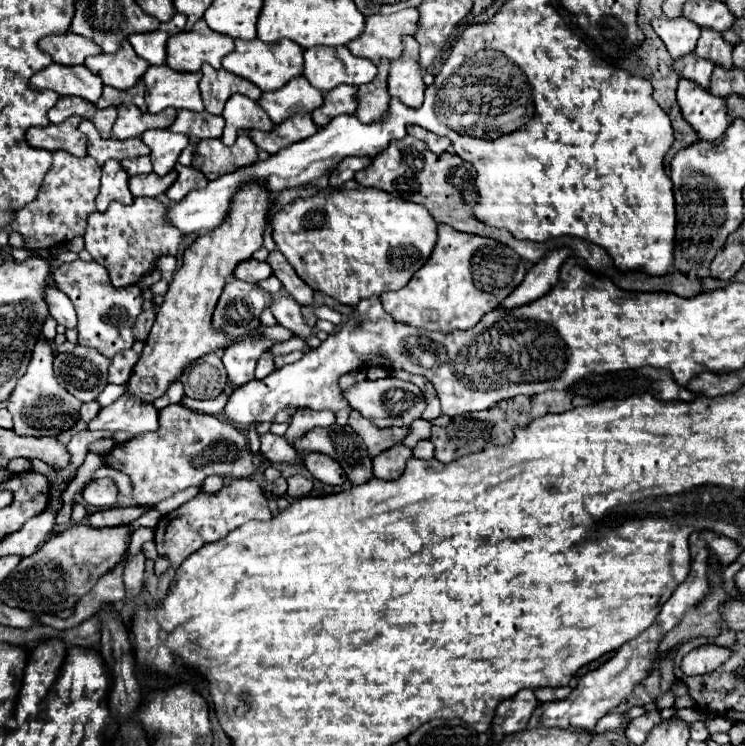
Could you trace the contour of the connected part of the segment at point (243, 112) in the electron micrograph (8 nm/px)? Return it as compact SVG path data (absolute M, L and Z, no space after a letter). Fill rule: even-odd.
M233 94L229 98L223 110L223 118L225 118L225 132L221 140L227 146L235 142L239 130L253 130L253 128L271 130L275 126L271 118L265 114L265 110L255 100L241 96L241 94Z

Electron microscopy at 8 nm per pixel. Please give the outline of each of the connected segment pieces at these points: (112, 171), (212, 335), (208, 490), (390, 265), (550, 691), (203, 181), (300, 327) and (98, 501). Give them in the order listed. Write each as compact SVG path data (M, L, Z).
M117 160L105 162L103 176L101 176L101 190L97 196L97 210L105 210L113 200L121 204L131 204L133 194L127 188L127 180L129 176Z
M247 186L235 194L229 218L215 230L199 236L183 254L183 266L173 274L165 302L159 306L155 324L145 340L139 362L135 364L129 380L127 394L141 402L153 404L167 388L177 382L183 370L205 354L225 350L229 338L223 330L213 328L213 310L227 280L231 280L237 264L249 260L255 250L263 246L265 214L269 212L269 194L261 186Z
M212 475L205 479L201 492L206 494L217 493L224 486L224 478L222 476Z
M325 188L313 198L291 202L273 218L273 238L277 248L295 268L305 284L327 294L341 304L355 306L365 298L377 298L385 290L403 288L411 276L425 264L437 244L437 224L421 204L407 202L377 188Z
M565 686L565 688L535 688L533 692L541 702L555 702L555 700L563 698L563 694L569 694L571 688L569 686Z
M175 164L175 170L177 170L177 180L175 184L167 190L167 196L169 200L173 202L181 202L191 190L199 190L199 188L205 188L207 186L207 178L195 170L193 166L183 166L183 164Z
M277 298L277 300L273 300L273 304L271 304L271 312L273 312L273 316L277 318L277 322L279 322L283 328L291 330L295 336L307 340L307 338L313 334L313 330L311 330L311 328L307 326L307 322L303 320L301 306L299 306L295 300L291 300L291 298Z
M101 478L101 480L91 480L85 490L83 490L83 500L91 506L115 506L117 502L117 494L119 488L113 480L109 478Z

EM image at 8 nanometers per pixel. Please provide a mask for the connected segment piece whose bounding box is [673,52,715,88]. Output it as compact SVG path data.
M691 52L691 54L685 54L685 56L677 58L677 60L673 62L673 68L675 68L683 78L689 78L689 80L697 82L699 86L707 88L715 64L709 62L709 60L705 60L705 58L697 58L697 54Z

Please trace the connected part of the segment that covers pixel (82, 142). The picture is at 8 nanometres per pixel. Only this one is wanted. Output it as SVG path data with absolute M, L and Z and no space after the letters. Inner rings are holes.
M71 116L61 124L49 124L47 128L29 128L27 130L27 142L33 148L43 150L65 150L73 156L85 156L87 154L87 138L77 130L81 116Z

